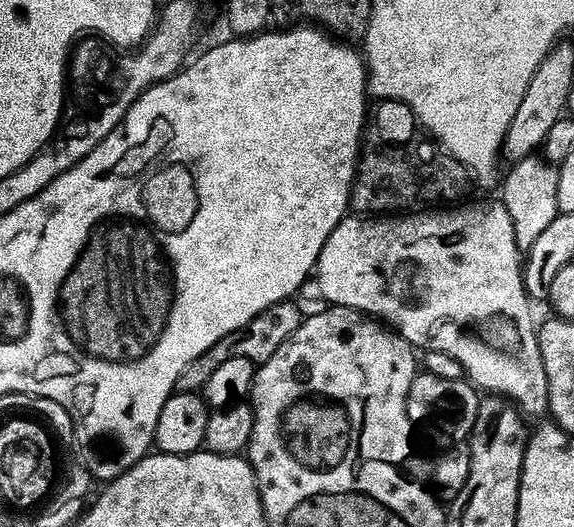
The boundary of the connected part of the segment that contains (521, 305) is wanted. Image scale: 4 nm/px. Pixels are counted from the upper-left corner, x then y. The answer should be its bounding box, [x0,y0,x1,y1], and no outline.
[315,202,549,418]

